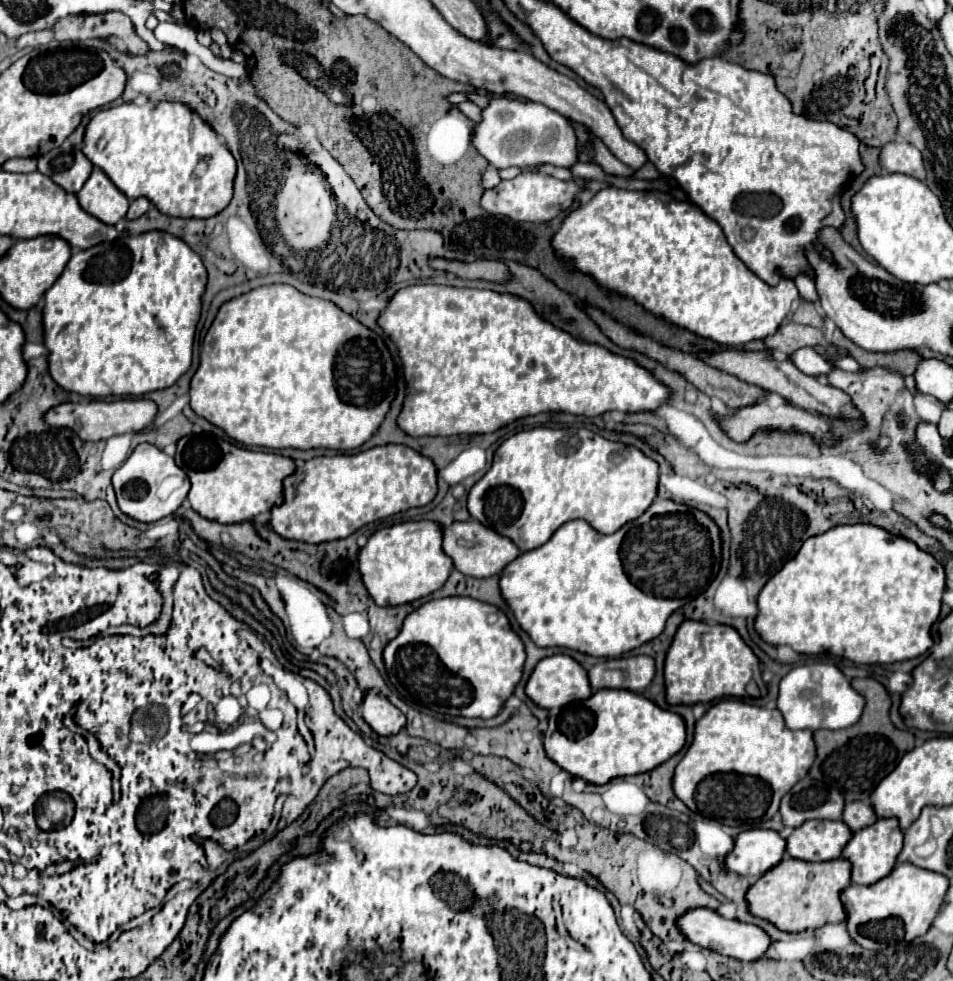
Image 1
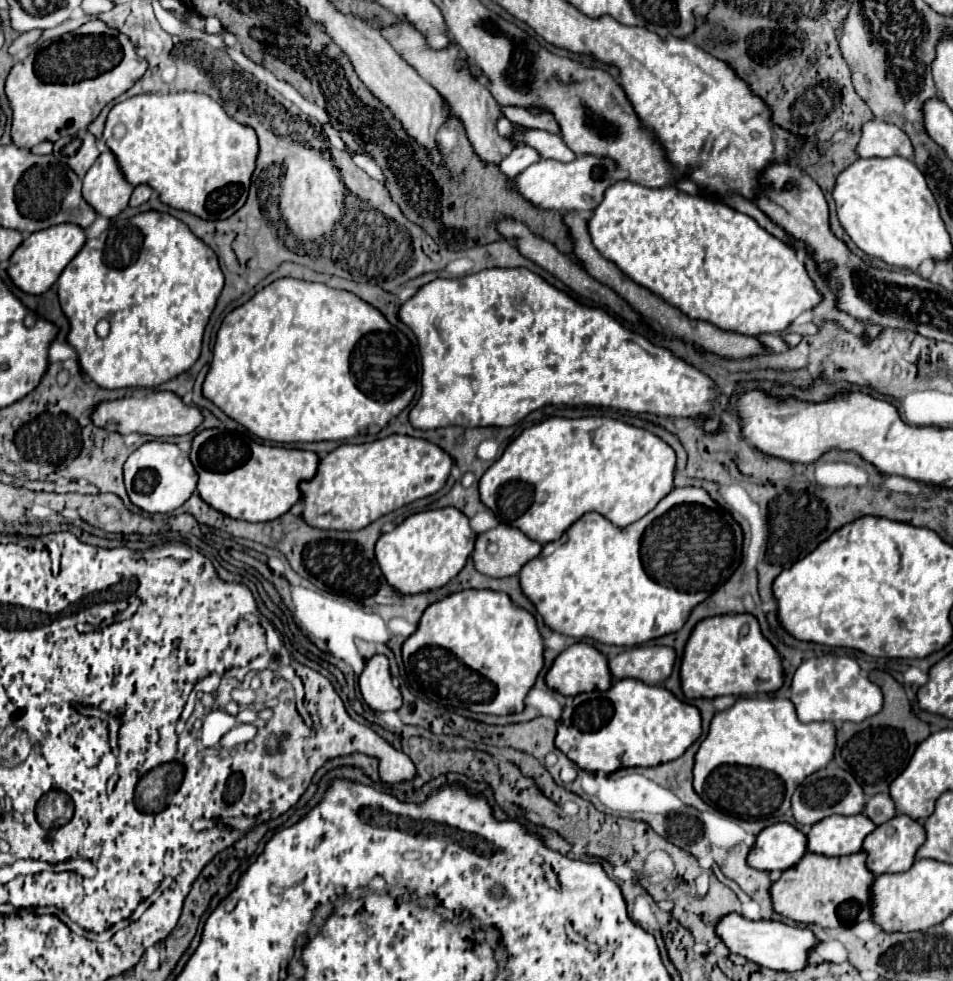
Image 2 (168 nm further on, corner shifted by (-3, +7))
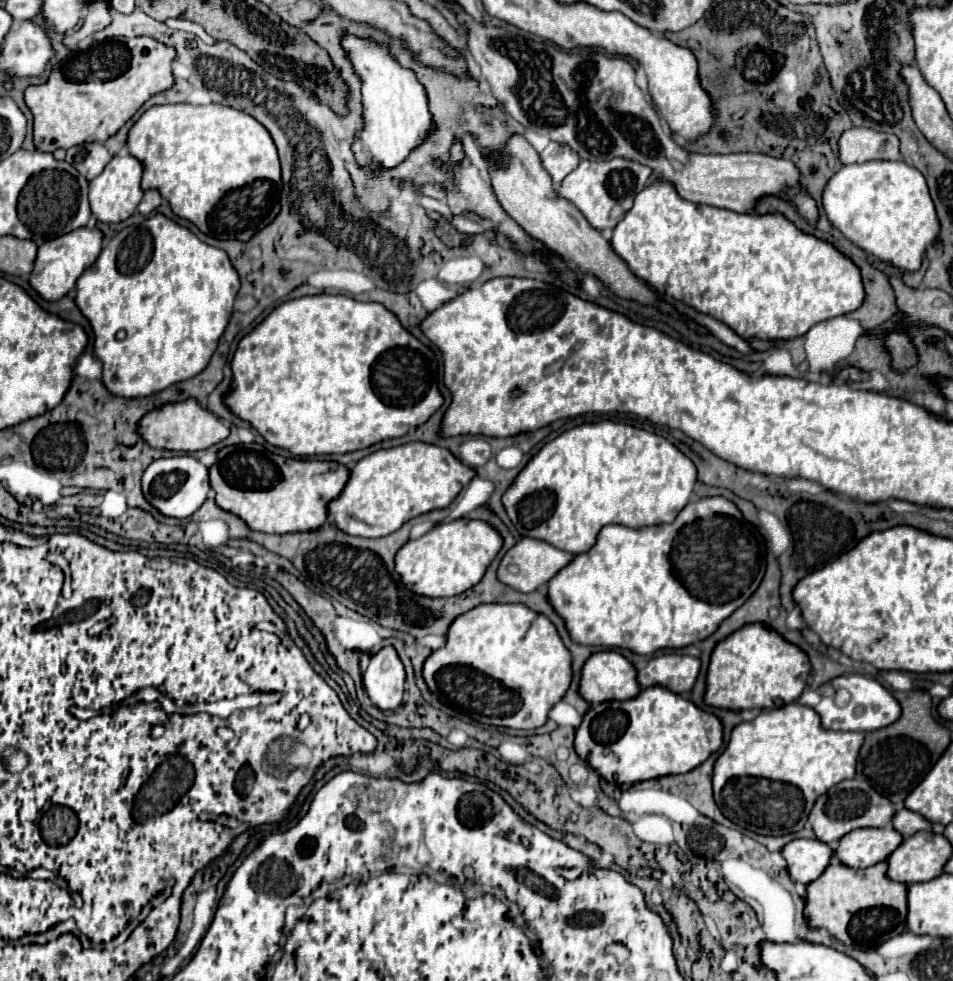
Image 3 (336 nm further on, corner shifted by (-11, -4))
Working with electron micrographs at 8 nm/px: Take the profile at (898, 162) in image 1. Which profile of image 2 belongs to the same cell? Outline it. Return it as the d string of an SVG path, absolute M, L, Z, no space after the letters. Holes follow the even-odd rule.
M867 121L861 129L861 139L857 145L859 157L913 157L913 145L909 137L891 123L885 121Z

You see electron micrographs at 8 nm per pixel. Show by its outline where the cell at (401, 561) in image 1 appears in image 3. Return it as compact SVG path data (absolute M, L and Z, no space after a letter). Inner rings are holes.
M459 518L453 522L441 522L437 524L433 530L429 530L427 534L423 534L417 540L409 540L405 542L397 556L395 556L395 572L401 576L401 582L415 594L419 596L457 596L463 594L465 590L473 588L483 572L487 570L489 562L495 558L495 554L499 552L499 548L503 546L503 540L499 536L499 532L495 528L491 528L489 524L481 522L481 520L469 520L469 518Z

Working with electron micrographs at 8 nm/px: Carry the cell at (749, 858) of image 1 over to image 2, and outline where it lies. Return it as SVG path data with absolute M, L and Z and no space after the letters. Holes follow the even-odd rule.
M789 823L763 829L751 847L749 865L763 871L787 871L807 853L807 835Z

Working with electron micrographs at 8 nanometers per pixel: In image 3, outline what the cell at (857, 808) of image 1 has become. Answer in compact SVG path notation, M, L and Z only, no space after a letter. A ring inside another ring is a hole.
M901 808L901 810L897 810L897 812L893 814L891 826L893 826L901 836L907 838L907 836L911 836L911 834L915 834L915 832L919 832L919 830L929 828L931 824L929 824L923 816L919 816L917 812L911 812L911 810L907 810L907 808Z

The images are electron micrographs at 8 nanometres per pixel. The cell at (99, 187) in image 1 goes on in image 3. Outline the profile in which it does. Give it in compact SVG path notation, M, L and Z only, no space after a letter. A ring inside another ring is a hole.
M117 154L113 156L113 160L105 166L105 170L91 180L89 184L89 202L91 202L91 210L97 216L97 220L101 222L121 222L127 220L135 210L139 200L143 198L143 190L141 190L141 164L131 156L131 154Z

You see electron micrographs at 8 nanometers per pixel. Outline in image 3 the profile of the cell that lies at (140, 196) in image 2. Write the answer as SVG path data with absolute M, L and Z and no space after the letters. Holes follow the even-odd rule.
M147 190L137 210L147 216L147 214L151 214L155 208L159 208L159 204L161 204L161 194L159 194L157 190Z

